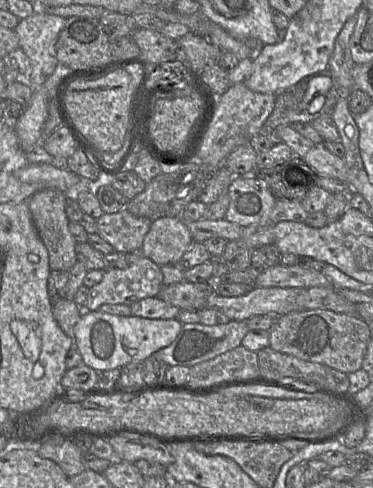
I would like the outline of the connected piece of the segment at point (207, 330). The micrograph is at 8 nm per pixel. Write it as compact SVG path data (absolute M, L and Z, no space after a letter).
M230 320L226 324L212 326L201 323L183 324L176 339L153 355L163 360L168 366L192 367L240 346L248 331L246 321Z

